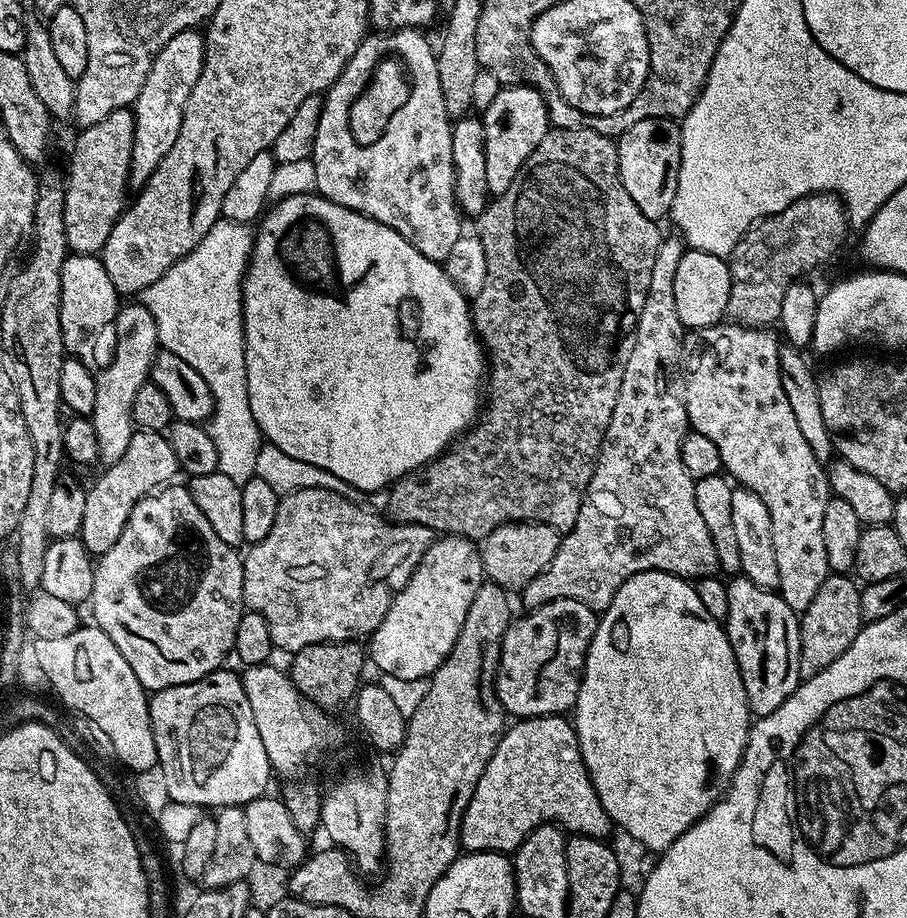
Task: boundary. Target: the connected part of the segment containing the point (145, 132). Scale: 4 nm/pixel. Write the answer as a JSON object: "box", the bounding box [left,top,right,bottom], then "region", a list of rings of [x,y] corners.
{"box":[128,28,204,190],"region":[[[187,28],[154,58],[150,66],[150,74],[146,74],[146,82],[142,82],[142,90],[138,90],[138,98],[131,105],[134,118],[134,150],[130,154],[130,174],[128,175],[131,187],[139,190],[145,182],[158,170],[162,158],[170,154],[174,141],[178,138],[178,130],[182,130],[182,114],[186,106],[186,98],[190,98],[190,90],[194,90],[194,82],[198,82],[198,74],[202,74],[204,65],[204,32],[196,28]]]}

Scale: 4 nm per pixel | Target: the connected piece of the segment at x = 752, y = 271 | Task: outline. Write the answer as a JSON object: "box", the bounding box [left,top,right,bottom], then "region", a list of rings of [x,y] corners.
{"box":[726,192,850,328],"region":[[[815,192],[809,196],[798,198],[786,210],[768,216],[758,224],[753,224],[748,233],[734,246],[728,269],[732,285],[730,286],[730,302],[726,313],[729,321],[744,324],[747,328],[768,328],[775,325],[782,314],[782,297],[791,284],[811,268],[824,264],[844,244],[850,233],[848,211],[844,209],[844,201],[835,192]]]}

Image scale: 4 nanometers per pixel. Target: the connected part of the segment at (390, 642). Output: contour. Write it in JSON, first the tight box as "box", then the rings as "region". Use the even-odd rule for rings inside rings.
{"box":[366,534,485,680],"region":[[[447,534],[433,539],[426,554],[422,554],[422,560],[418,562],[410,582],[406,582],[403,590],[396,595],[386,618],[382,618],[382,622],[367,641],[366,652],[371,663],[372,660],[376,663],[377,673],[407,680],[431,677],[446,658],[446,654],[450,654],[458,638],[458,630],[462,630],[462,622],[466,622],[466,610],[470,610],[470,602],[474,602],[474,594],[478,594],[480,585],[485,580],[480,549],[473,541],[467,540],[465,536]]]}

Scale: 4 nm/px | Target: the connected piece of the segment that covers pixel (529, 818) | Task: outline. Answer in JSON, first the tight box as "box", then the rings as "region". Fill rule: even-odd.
{"box":[461,714,614,854],"region":[[[561,714],[520,718],[513,724],[516,724],[513,728],[512,725],[505,727],[486,770],[482,770],[482,778],[478,778],[470,806],[466,806],[466,814],[462,814],[461,849],[465,853],[512,854],[535,828],[543,824],[555,824],[568,834],[604,840],[614,825],[606,810],[602,810],[602,802],[590,782],[573,721]]]}

